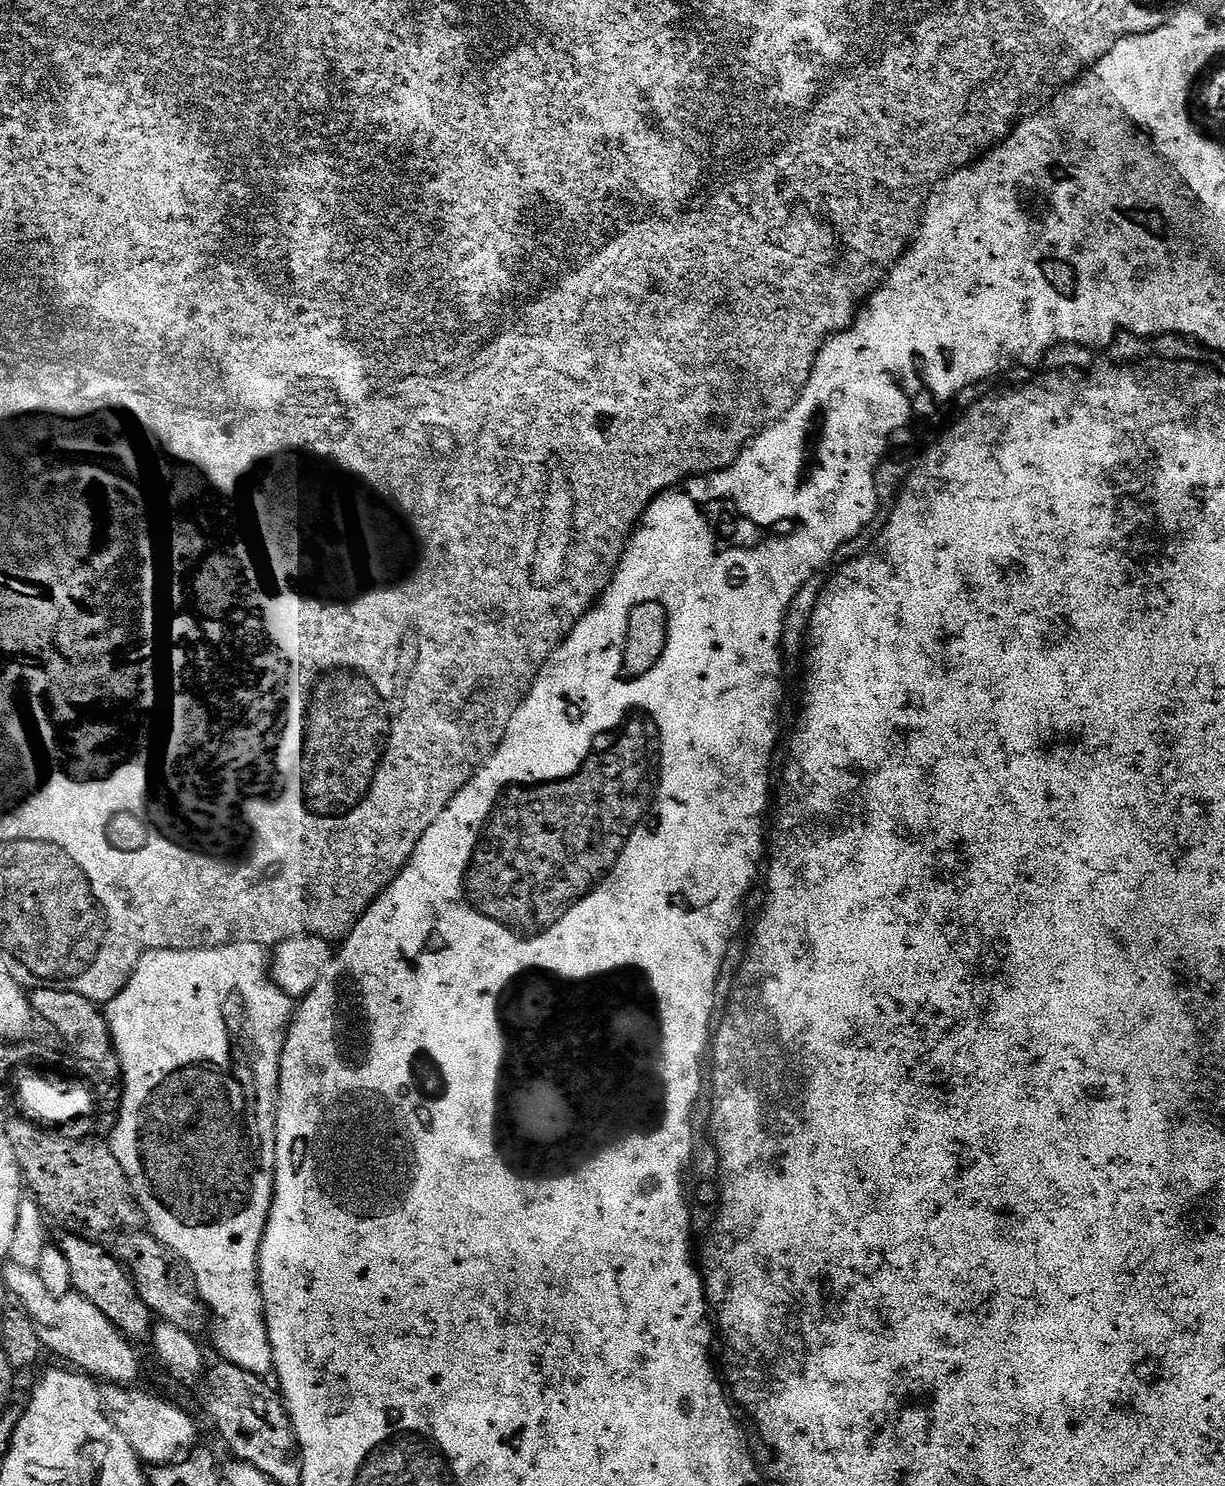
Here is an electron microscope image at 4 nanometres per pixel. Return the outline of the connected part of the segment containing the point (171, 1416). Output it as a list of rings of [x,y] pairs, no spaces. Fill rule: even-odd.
[[[105,1383],[100,1394],[100,1404],[104,1415],[130,1442],[136,1455],[148,1466],[171,1466],[183,1461],[197,1447],[196,1424],[188,1412],[183,1412],[176,1404],[163,1400],[160,1396],[150,1396],[146,1392],[135,1392],[132,1386]]]

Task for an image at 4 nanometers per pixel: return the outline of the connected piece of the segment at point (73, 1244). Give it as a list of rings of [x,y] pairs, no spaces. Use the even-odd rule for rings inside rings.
[[[68,1234],[65,1237],[64,1241],[59,1241],[58,1247],[69,1262],[72,1275],[71,1287],[74,1291],[80,1296],[85,1296],[90,1302],[94,1302],[94,1306],[98,1306],[98,1310],[106,1314],[108,1321],[119,1332],[123,1332],[133,1341],[142,1339],[144,1335],[145,1339],[153,1331],[154,1317],[146,1302],[142,1302],[125,1266],[119,1264],[105,1249],[92,1251],[91,1244],[79,1234]],[[94,1260],[96,1260],[96,1280],[94,1280]]]

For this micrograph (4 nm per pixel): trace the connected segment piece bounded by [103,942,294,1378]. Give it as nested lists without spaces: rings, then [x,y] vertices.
[[[246,942],[245,944],[223,944],[217,948],[155,948],[152,952],[145,952],[139,960],[135,961],[134,967],[131,969],[128,981],[124,983],[119,992],[113,995],[112,1001],[103,1009],[104,1021],[108,1023],[108,1032],[112,1036],[112,1046],[116,1051],[116,1056],[120,1059],[120,1075],[122,1077],[122,1089],[124,1088],[124,1097],[120,1100],[120,1117],[116,1120],[116,1125],[112,1128],[112,1140],[110,1139],[110,1147],[114,1158],[118,1158],[118,1166],[122,1166],[122,1170],[128,1179],[128,1187],[134,1194],[139,1194],[140,1200],[143,1201],[144,1208],[147,1208],[148,1214],[154,1222],[156,1232],[159,1233],[163,1240],[169,1240],[176,1244],[178,1248],[184,1248],[184,1256],[188,1256],[188,1260],[228,1260],[228,1268],[248,1268],[248,1372],[255,1376],[264,1378],[273,1371],[272,1366],[272,1347],[268,1338],[268,1329],[264,1327],[264,1299],[260,1297],[260,1286],[258,1283],[258,1261],[260,1258],[260,1239],[264,1233],[264,1226],[268,1221],[268,1210],[272,1205],[272,1177],[273,1173],[268,1172],[264,1168],[259,1168],[260,1164],[257,1159],[248,1160],[248,1156],[244,1156],[244,1136],[240,1136],[240,1104],[244,1104],[244,1092],[240,1092],[240,1080],[236,1080],[236,1076],[232,1076],[232,1064],[228,1064],[228,1052],[232,1052],[232,1048],[228,1048],[228,1032],[224,1032],[224,1016],[228,1016],[228,1024],[240,1024],[240,1028],[248,1028],[248,1032],[252,1032],[252,1040],[256,1040],[256,1036],[260,1036],[260,1040],[256,1040],[256,1044],[252,1044],[252,1048],[284,1048],[284,1037],[288,1034],[288,1026],[292,1023],[294,1015],[294,1000],[287,996],[270,975],[270,953],[269,949],[262,944],[254,942]]]

